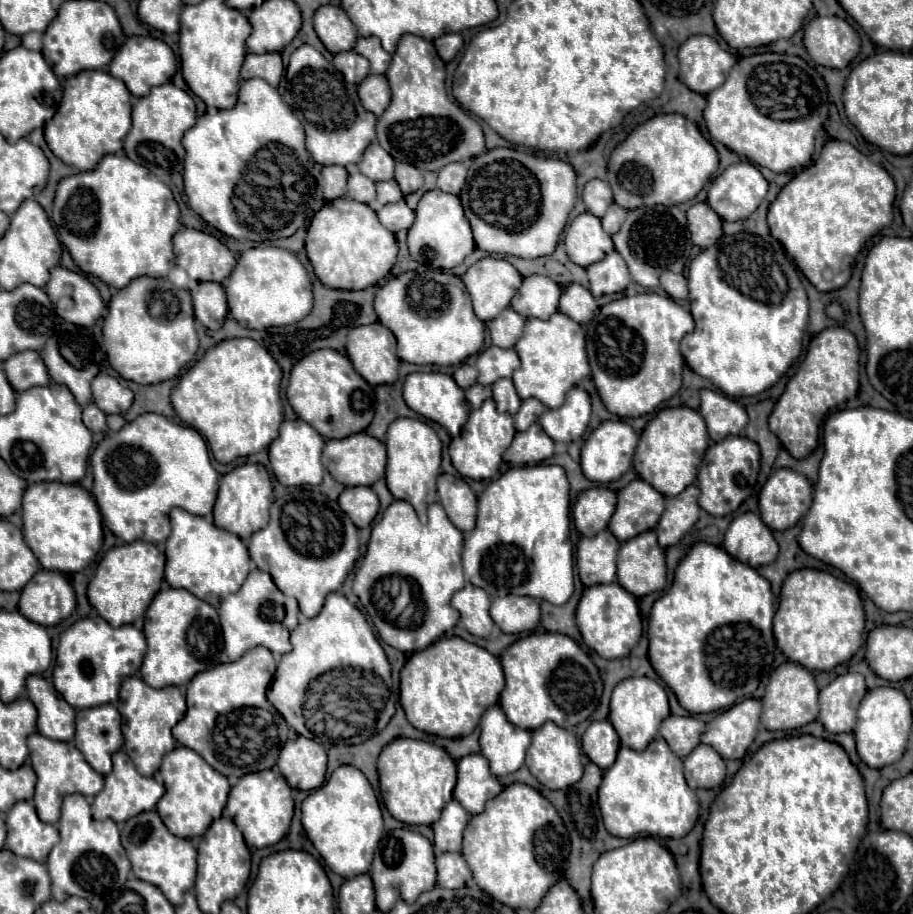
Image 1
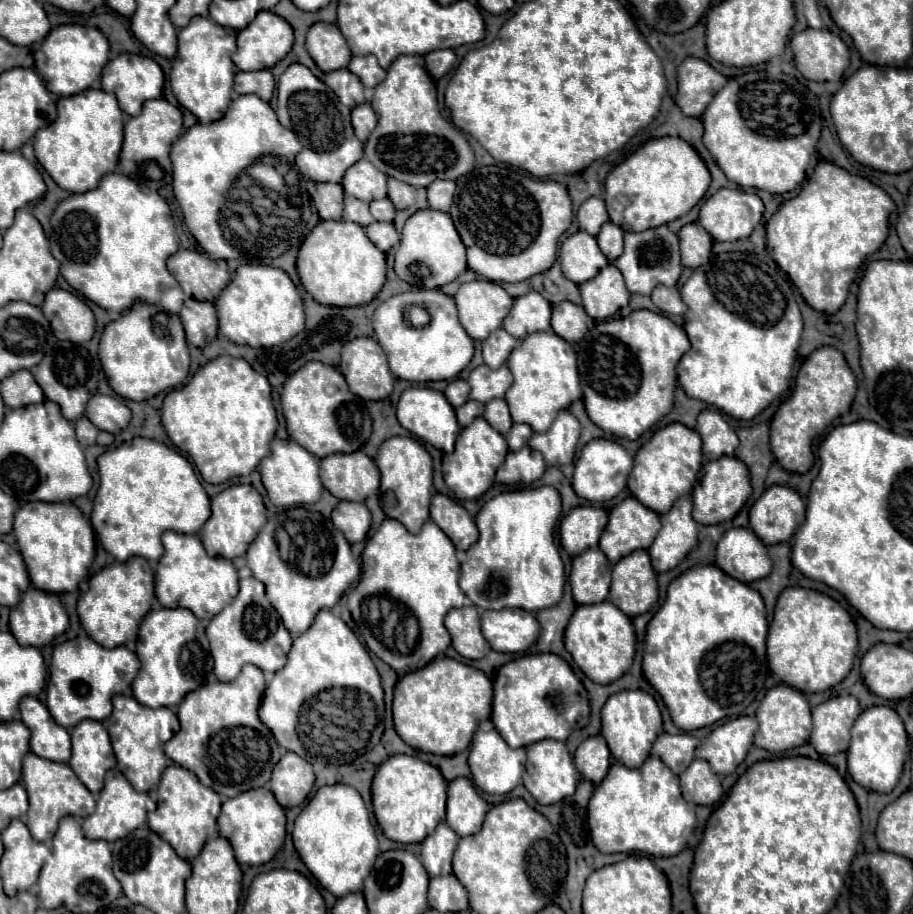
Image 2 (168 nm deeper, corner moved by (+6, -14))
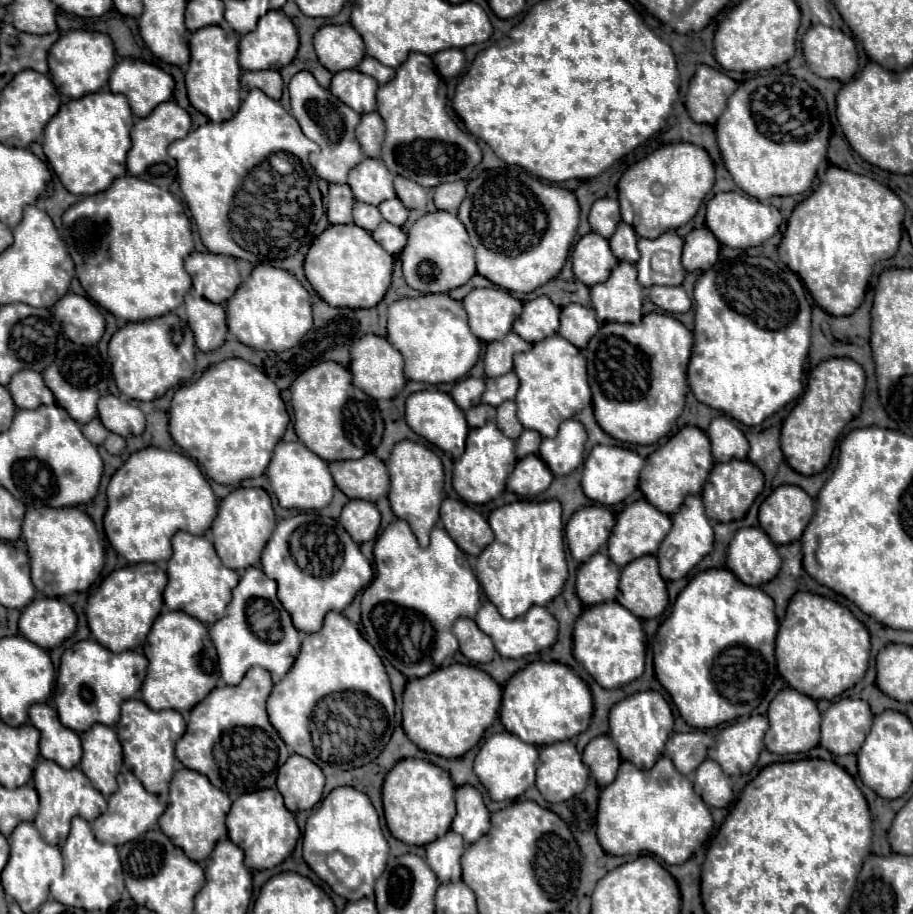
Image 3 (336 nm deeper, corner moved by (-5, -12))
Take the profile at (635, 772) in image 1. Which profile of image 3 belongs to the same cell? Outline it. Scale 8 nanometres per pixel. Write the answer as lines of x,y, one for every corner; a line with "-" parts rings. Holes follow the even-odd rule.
660,757
652,769
640,771
622,761
616,779
600,793
596,817
598,841
606,853
652,853
668,865
684,863
708,837
712,815
692,789
692,781
674,769
668,757

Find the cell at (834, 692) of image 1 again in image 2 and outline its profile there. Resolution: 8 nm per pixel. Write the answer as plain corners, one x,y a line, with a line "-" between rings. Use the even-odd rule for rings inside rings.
833,697
813,709
811,745
821,755
833,755
847,751
851,739
851,727
861,713
861,705
855,697

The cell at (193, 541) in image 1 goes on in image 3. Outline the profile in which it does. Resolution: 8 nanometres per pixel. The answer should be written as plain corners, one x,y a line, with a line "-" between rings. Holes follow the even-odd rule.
178,531
172,537
172,557
168,561
168,585
164,591
164,603
172,611
184,611
198,621
212,625
226,613
226,605
230,603
230,593
234,585
238,585
240,577
234,569
226,569
222,565
214,545
206,537
196,537
186,531

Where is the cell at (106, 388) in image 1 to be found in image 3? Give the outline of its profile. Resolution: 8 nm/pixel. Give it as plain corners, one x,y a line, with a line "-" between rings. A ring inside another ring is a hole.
110,393
100,397
98,415
106,429
122,437
140,435
144,431
144,413
134,403
122,401
120,397
114,397

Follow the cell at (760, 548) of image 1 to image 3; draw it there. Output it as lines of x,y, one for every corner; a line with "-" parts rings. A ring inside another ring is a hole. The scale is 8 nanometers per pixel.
758,527
740,529
730,541
726,565
746,585
768,583
776,577
780,563
776,545

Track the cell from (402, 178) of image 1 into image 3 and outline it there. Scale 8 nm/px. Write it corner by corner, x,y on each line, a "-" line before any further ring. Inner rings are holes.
394,177
394,189
400,201
408,209
424,209
426,207
426,189
406,177

